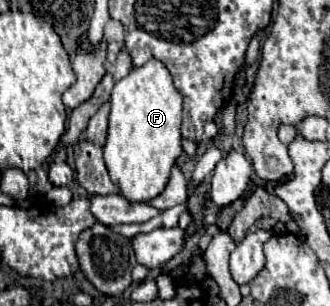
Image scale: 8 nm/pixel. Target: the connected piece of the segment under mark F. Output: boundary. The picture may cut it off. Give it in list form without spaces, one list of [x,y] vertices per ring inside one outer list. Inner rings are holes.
[[[152,58],[144,66],[132,68],[126,78],[114,84],[110,107],[108,138],[104,144],[110,180],[128,202],[148,202],[166,188],[170,168],[182,154],[182,96],[174,88],[166,66]]]

